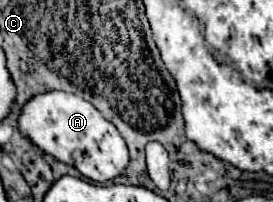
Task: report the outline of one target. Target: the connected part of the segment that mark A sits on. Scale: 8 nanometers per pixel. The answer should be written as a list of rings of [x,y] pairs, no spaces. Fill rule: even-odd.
[[[56,92],[34,96],[20,114],[20,132],[26,134],[38,148],[52,154],[64,164],[78,168],[78,172],[94,182],[108,182],[124,172],[130,162],[128,146],[116,126],[102,118],[102,114],[84,98],[76,94]]]

